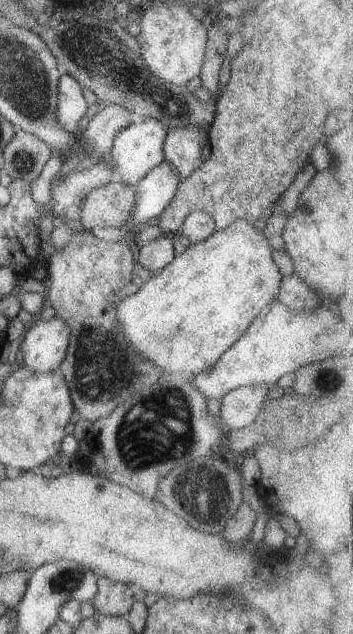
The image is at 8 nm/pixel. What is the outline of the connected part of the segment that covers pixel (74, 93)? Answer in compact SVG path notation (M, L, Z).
M60 72L55 118L69 134L74 136L77 135L76 125L88 106L80 92L81 89L81 85L70 74Z

